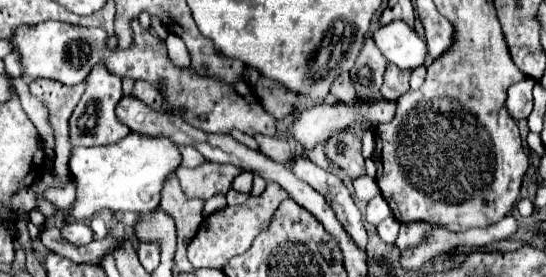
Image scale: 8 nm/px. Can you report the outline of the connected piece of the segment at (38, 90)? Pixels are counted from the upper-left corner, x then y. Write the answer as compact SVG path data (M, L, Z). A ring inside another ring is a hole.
M34 79L34 81L30 81L30 93L32 93L34 97L38 97L38 99L46 105L46 109L48 109L48 121L50 121L52 131L54 131L54 151L56 151L56 157L54 157L54 165L52 165L52 167L54 167L56 177L52 177L50 173L46 173L46 175L38 177L38 181L34 181L34 185L32 185L34 193L38 195L36 211L40 211L44 217L54 217L56 211L58 211L58 207L56 207L54 203L50 203L48 199L44 199L44 191L50 189L50 187L62 189L62 187L66 187L66 183L68 183L66 159L70 157L70 149L72 149L72 145L70 145L70 141L68 141L68 119L70 119L70 115L72 115L72 111L74 111L74 107L76 107L76 103L80 101L80 97L82 97L82 93L84 93L84 87L86 87L84 83L80 83L80 85L76 85L76 87L66 87L66 85L58 83L58 81L50 81L50 79Z

